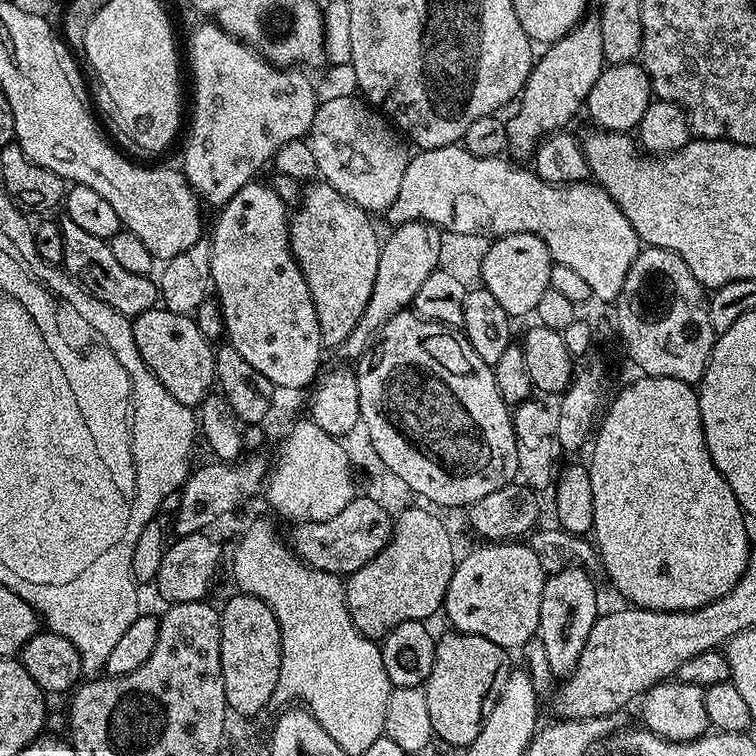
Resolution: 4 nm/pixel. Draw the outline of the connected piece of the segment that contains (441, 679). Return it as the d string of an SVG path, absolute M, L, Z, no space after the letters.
M448 630L444 637L440 636L435 641L435 647L433 668L422 685L430 726L436 740L444 740L453 748L463 750L470 742L474 742L474 738L478 738L482 717L486 712L484 699L487 698L492 683L494 688L501 675L500 663L503 662L506 652L494 642L490 642L490 638L455 630Z

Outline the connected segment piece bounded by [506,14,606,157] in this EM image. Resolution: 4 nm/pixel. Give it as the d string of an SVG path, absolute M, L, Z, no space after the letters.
M585 15L565 36L547 45L541 52L544 53L541 56L539 53L538 59L533 63L524 91L518 97L520 109L506 120L507 151L513 152L513 157L531 157L545 136L567 129L568 123L579 112L581 115L582 109L587 105L590 90L594 90L594 82L598 82L606 67L602 54L599 15Z

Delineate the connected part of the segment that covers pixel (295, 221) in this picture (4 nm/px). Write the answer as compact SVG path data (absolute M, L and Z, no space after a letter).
M312 182L305 188L308 189L300 200L300 209L296 213L293 211L290 216L288 242L292 246L292 256L300 263L314 310L318 314L321 345L328 347L329 344L332 350L336 350L342 342L346 342L346 338L350 338L350 330L354 330L358 318L362 318L366 310L366 302L370 302L370 290L374 290L374 278L378 274L382 236L376 233L372 225L373 217L343 197L334 186L325 182Z

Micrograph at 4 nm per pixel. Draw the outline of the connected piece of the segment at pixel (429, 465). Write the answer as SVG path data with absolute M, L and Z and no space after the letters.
M405 310L394 314L384 326L378 330L372 344L355 361L354 371L358 382L358 406L360 418L370 429L371 441L379 458L394 473L406 482L410 490L417 496L425 496L427 503L441 504L444 508L460 508L478 502L478 498L486 498L486 494L494 494L502 486L513 483L517 479L518 459L515 449L515 434L512 429L512 412L510 405L504 401L498 390L498 382L493 365L482 362L478 354L474 354L474 346L465 338L463 331L457 330L451 324L439 324L433 320L421 320L415 311Z

